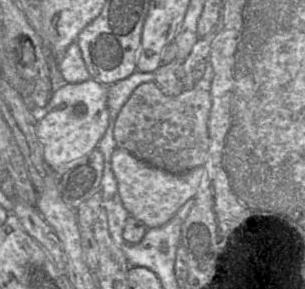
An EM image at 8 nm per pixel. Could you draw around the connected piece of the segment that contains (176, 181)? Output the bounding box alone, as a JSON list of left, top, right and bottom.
[111,148,205,229]

